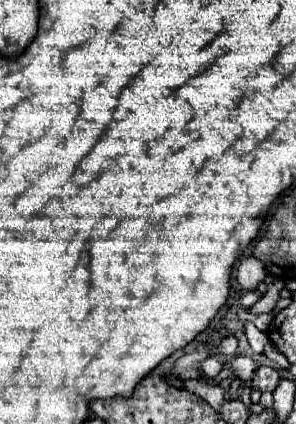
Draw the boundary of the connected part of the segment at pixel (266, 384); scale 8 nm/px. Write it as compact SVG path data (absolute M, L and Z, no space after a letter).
M259 367L253 377L251 377L251 389L259 389L259 391L273 391L279 383L279 373L271 367Z

